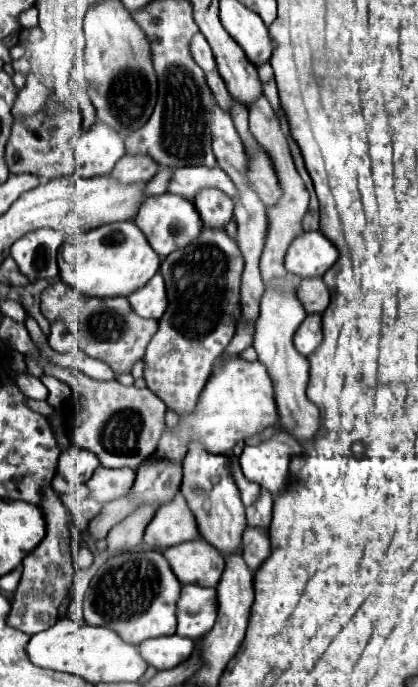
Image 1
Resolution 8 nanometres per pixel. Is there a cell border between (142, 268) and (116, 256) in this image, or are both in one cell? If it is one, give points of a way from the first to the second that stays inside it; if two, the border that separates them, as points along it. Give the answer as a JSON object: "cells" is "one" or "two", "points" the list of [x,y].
{"cells":"one","points":[[129,265]]}

